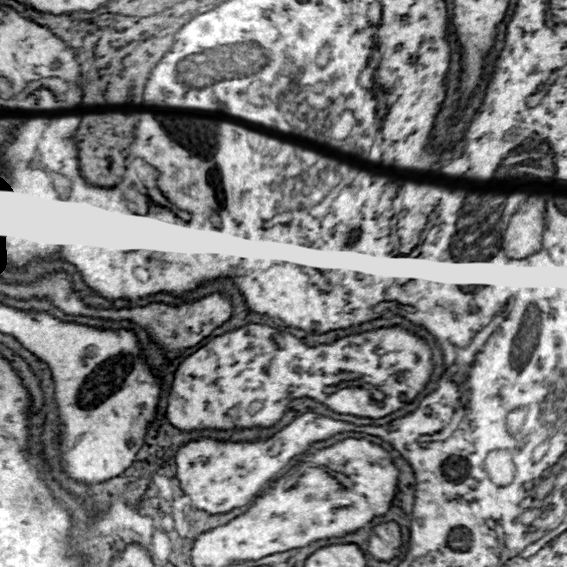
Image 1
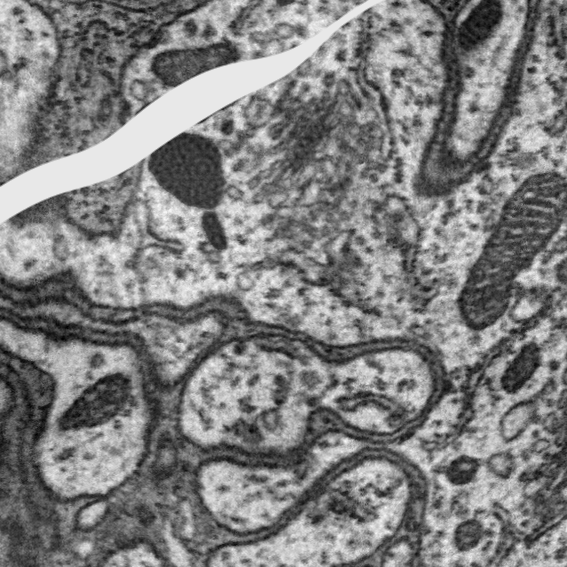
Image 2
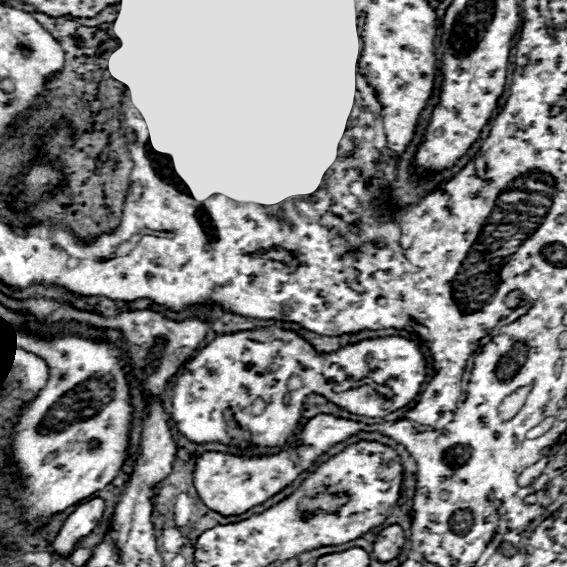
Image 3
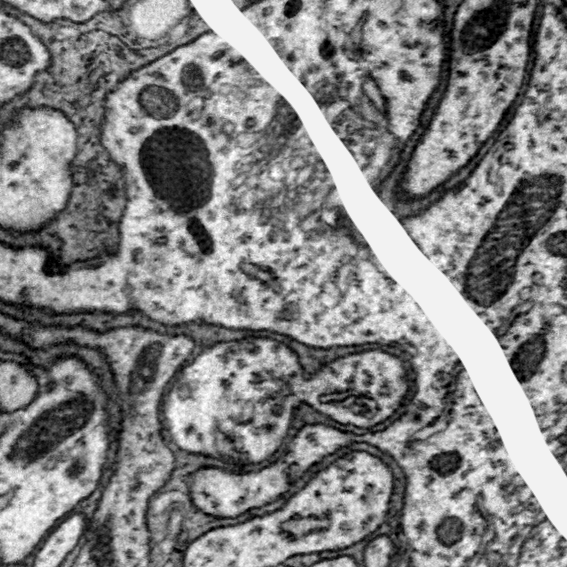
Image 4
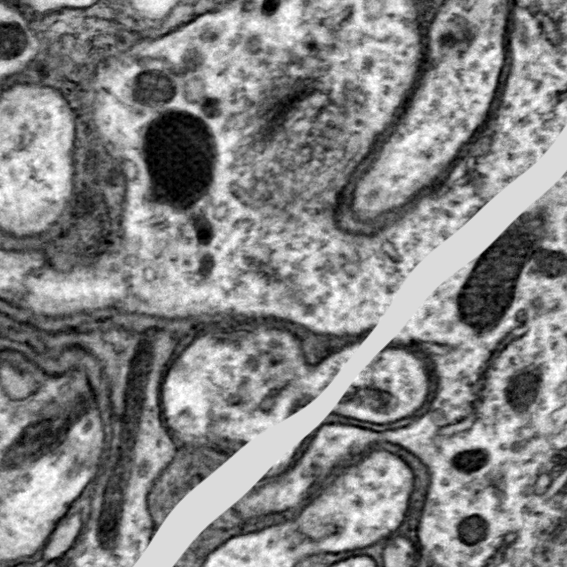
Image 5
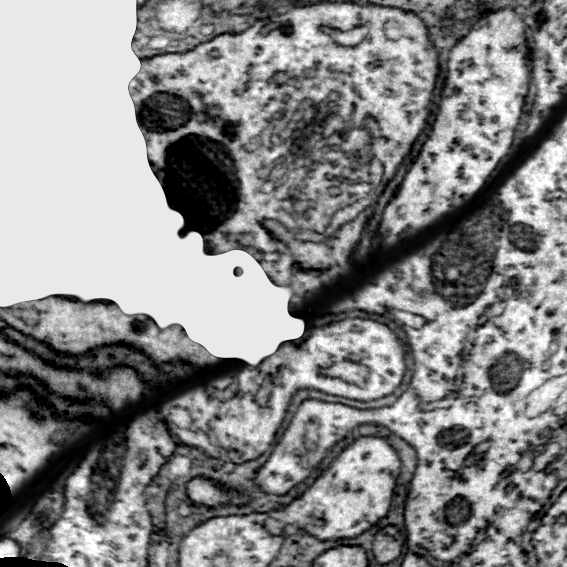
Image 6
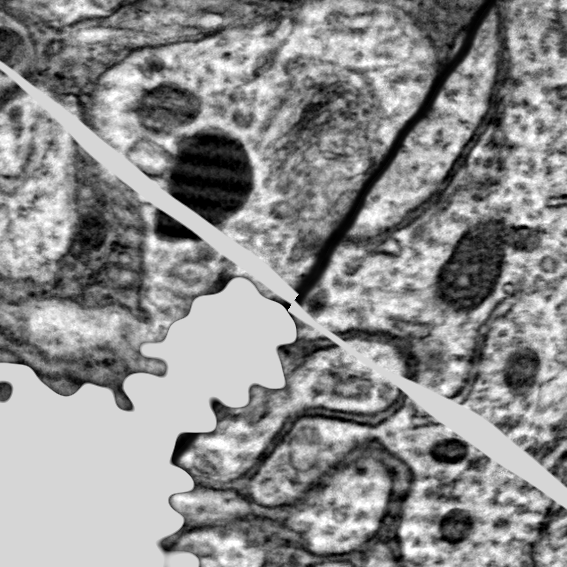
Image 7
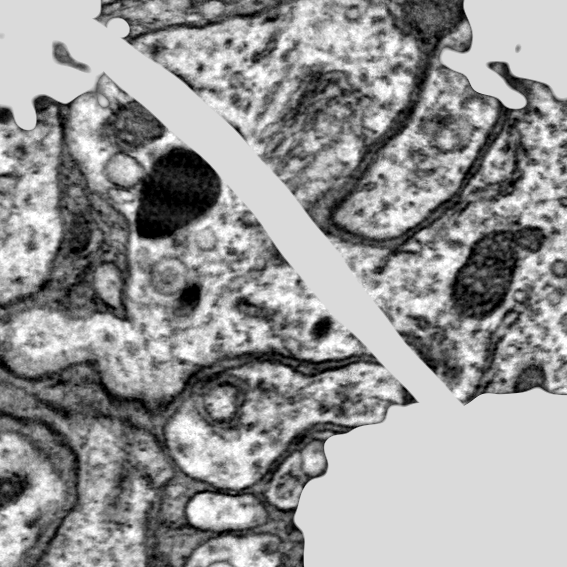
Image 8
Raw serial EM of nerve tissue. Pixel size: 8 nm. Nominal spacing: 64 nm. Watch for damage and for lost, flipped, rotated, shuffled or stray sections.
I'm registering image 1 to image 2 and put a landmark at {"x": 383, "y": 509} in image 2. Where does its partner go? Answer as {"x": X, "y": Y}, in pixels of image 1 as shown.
{"x": 371, "y": 490}

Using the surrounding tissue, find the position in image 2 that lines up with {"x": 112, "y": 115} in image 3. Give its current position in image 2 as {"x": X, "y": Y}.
{"x": 102, "y": 96}

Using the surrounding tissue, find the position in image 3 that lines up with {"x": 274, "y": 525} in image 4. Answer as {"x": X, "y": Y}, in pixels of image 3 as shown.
{"x": 282, "y": 519}

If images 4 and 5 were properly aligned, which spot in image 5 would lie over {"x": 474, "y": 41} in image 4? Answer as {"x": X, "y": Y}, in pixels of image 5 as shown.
{"x": 451, "y": 43}

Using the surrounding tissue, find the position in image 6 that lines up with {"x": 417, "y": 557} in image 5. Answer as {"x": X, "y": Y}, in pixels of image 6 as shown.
{"x": 404, "y": 543}

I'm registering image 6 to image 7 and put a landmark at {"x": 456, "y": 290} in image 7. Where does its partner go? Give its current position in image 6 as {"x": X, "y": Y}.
{"x": 446, "y": 286}

